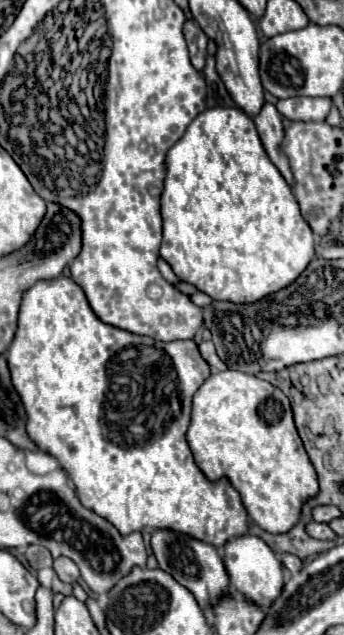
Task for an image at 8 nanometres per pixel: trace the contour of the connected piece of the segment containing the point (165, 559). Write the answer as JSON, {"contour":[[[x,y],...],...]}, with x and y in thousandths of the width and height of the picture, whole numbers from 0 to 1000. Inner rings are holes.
{"contour":[[[459,833],[442,839],[442,868],[459,880],[465,896],[500,906],[529,924],[541,924],[570,940],[587,959],[610,959],[622,953],[622,943],[634,943],[645,931],[669,931],[669,909],[657,906],[651,883],[622,858],[605,858],[512,836]]]}

